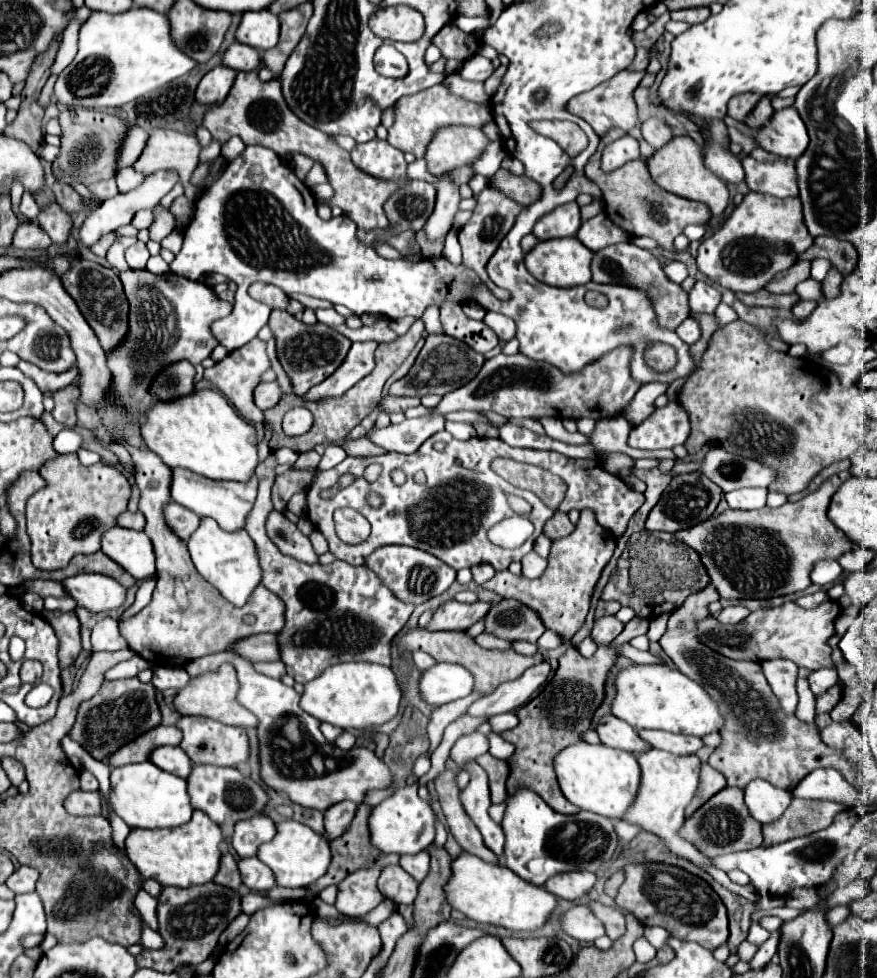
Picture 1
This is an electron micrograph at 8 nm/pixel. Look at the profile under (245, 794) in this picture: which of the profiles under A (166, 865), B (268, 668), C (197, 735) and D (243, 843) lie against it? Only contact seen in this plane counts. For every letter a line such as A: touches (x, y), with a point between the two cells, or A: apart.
A: touches (208, 816)
B: apart
C: touches (217, 765)
D: touches (248, 818)

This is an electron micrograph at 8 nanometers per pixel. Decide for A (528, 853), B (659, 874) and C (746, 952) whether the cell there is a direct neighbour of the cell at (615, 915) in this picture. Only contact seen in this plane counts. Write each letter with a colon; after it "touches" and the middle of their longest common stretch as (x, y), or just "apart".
A: apart
B: touches (619, 908)
C: apart

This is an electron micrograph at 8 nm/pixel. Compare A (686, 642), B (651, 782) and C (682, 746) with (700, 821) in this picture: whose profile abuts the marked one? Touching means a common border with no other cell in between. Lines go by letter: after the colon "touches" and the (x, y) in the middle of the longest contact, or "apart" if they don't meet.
A: touches (735, 786)
B: touches (692, 843)
C: apart

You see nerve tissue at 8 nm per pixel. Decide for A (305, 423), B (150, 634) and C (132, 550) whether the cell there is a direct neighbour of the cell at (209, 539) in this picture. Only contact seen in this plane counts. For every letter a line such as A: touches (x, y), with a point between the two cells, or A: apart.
A: apart
B: touches (216, 587)
C: apart

